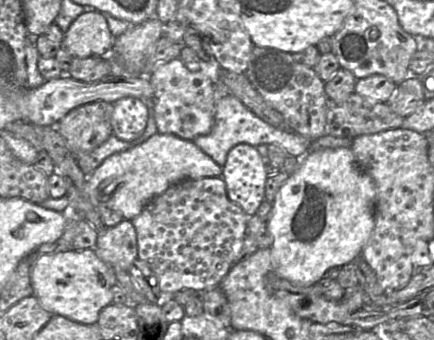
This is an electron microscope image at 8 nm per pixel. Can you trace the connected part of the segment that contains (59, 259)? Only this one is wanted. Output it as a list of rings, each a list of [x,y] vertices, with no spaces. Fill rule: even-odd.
[[[94,249],[54,251],[41,255],[31,272],[33,295],[52,315],[61,315],[80,324],[97,323],[100,311],[112,304],[114,269],[96,255]]]

